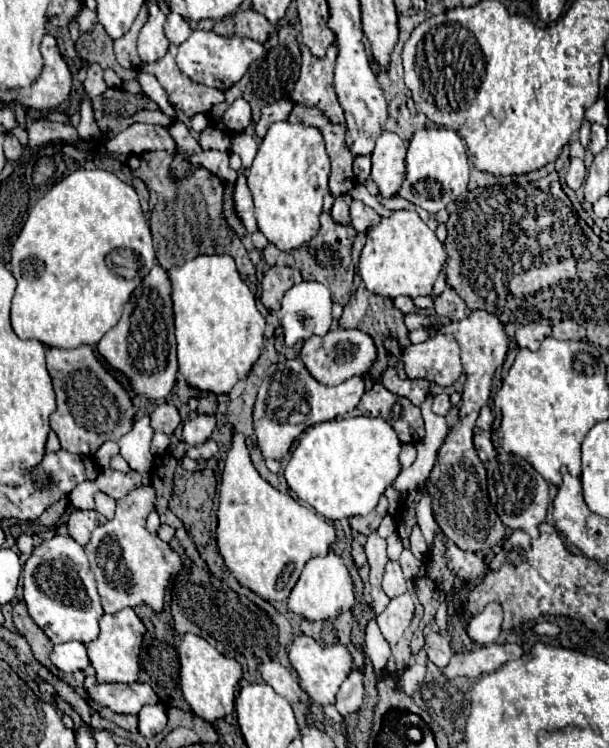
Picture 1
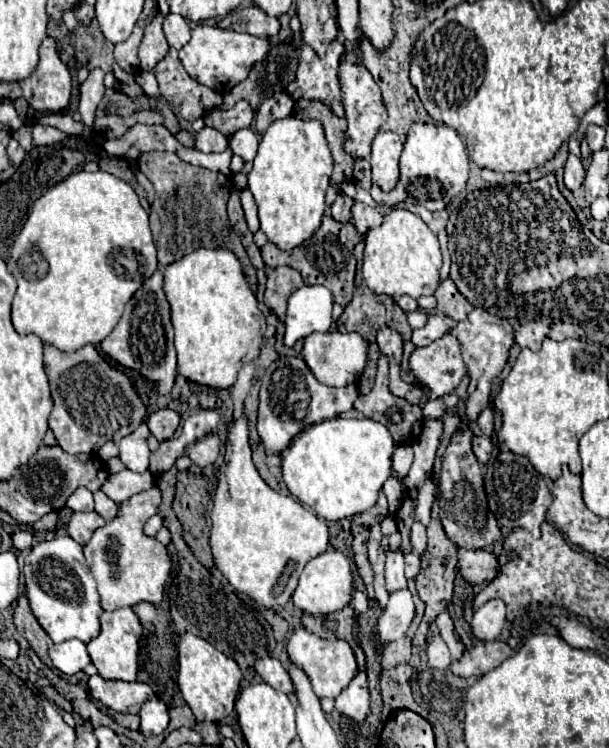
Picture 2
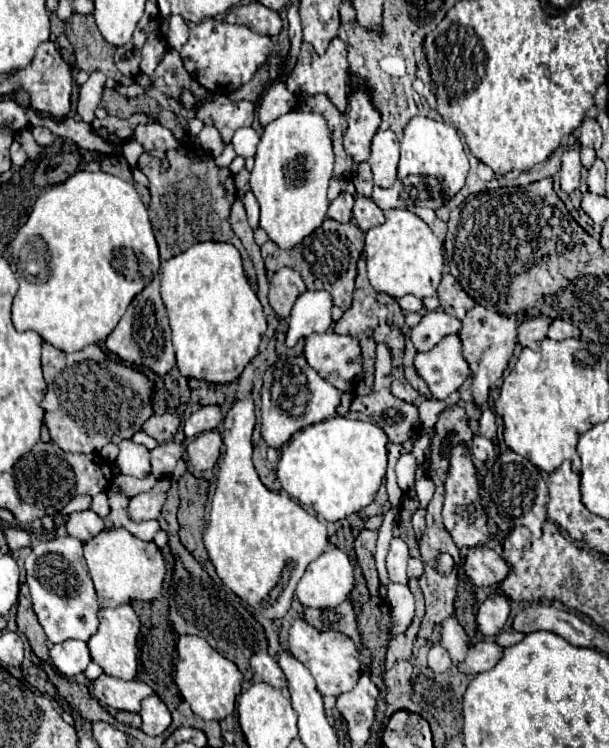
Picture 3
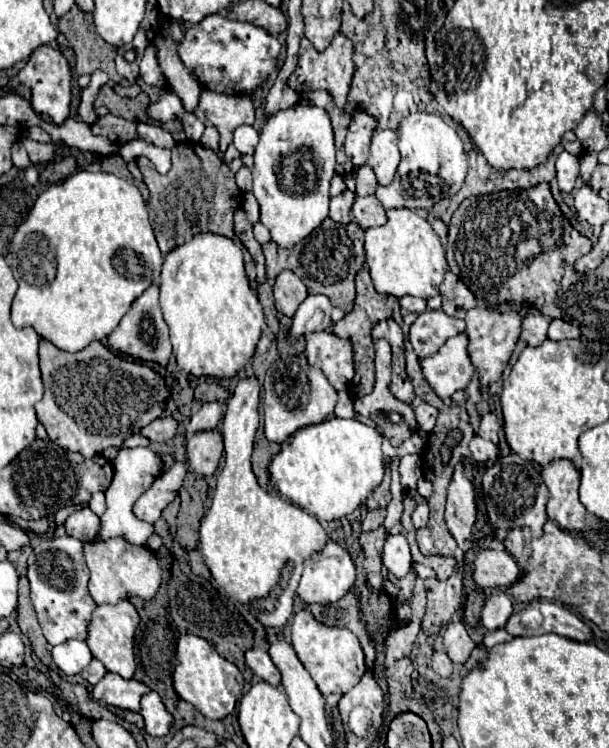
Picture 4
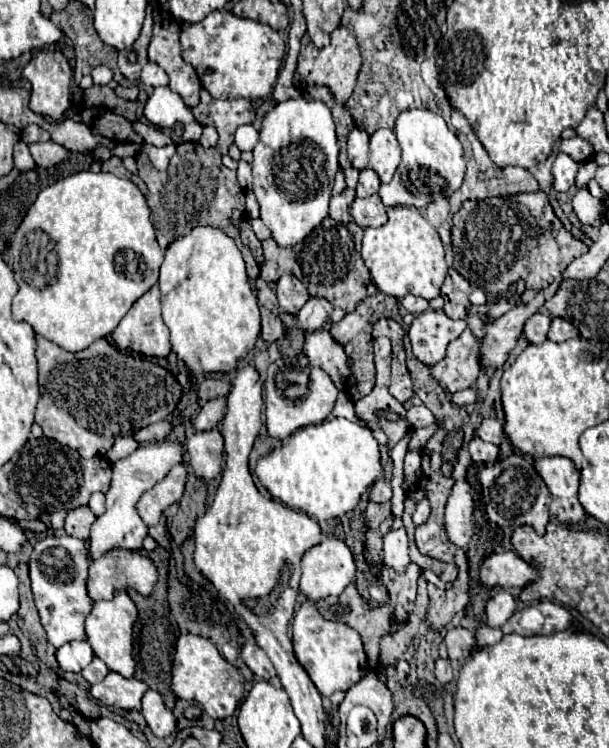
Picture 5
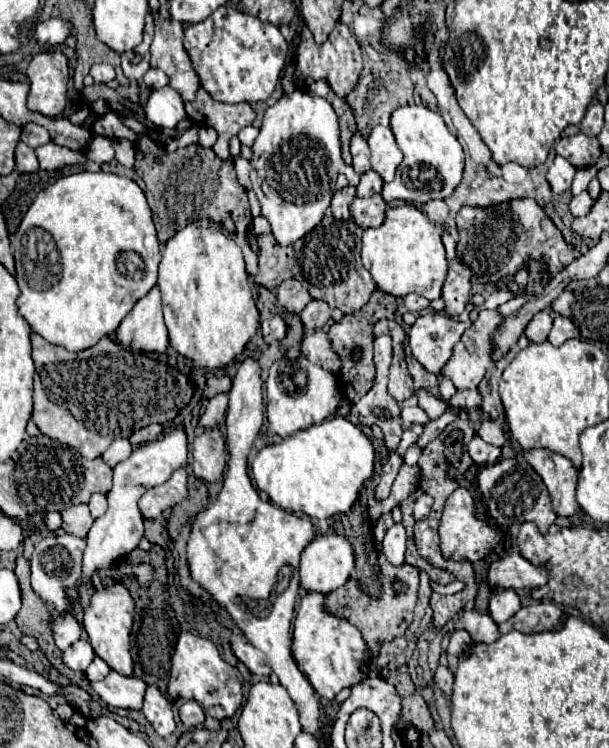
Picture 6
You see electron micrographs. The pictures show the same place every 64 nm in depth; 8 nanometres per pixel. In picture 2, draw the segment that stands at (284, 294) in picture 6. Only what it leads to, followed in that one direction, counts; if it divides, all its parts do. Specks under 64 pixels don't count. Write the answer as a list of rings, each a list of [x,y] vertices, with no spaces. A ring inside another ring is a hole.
[[[278,266],[268,274],[266,292],[264,292],[264,304],[276,312],[278,318],[284,318],[286,314],[286,302],[288,296],[300,288],[304,282],[300,278],[300,272],[296,272],[290,266]]]

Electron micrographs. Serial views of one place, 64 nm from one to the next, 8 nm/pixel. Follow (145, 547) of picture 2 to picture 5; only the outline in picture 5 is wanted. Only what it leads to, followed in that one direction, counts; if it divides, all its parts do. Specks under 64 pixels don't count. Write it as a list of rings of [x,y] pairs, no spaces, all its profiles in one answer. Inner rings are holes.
[[[176,464],[164,476],[164,480],[160,480],[154,488],[150,488],[148,492],[142,494],[142,498],[138,500],[138,506],[136,506],[140,518],[146,520],[146,522],[160,520],[162,512],[170,504],[174,504],[182,498],[184,482],[186,482],[186,468],[182,464]],[[112,548],[104,552],[104,556],[90,560],[90,578],[88,578],[88,594],[92,600],[110,600],[116,590],[134,588],[142,596],[150,596],[154,584],[158,582],[158,570],[148,556],[142,556],[137,550]]]

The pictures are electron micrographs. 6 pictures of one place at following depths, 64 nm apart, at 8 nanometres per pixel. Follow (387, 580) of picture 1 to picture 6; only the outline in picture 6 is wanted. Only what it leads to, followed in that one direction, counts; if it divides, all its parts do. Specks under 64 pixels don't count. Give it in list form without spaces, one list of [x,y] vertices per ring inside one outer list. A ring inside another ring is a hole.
[[[394,524],[384,540],[382,540],[382,552],[388,558],[392,566],[402,566],[404,564],[404,552],[406,552],[406,532],[402,524]]]

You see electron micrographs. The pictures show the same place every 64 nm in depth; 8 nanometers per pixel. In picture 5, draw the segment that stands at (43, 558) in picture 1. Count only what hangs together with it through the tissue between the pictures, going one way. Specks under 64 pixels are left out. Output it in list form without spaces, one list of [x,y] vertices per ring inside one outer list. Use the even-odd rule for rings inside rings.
[[[48,536],[42,538],[34,552],[30,554],[30,580],[32,580],[32,594],[40,614],[40,622],[46,630],[48,642],[54,648],[60,648],[72,640],[86,640],[84,634],[84,620],[92,610],[92,600],[86,592],[88,580],[88,558],[86,558],[86,544],[74,536]]]

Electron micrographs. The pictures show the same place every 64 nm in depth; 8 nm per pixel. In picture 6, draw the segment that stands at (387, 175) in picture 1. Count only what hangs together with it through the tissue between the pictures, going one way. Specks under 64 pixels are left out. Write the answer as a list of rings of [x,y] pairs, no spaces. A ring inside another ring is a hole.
[[[376,126],[368,136],[368,144],[372,152],[370,154],[372,170],[376,170],[384,182],[390,182],[396,174],[398,164],[402,162],[400,148],[396,146],[392,130],[384,126]]]

